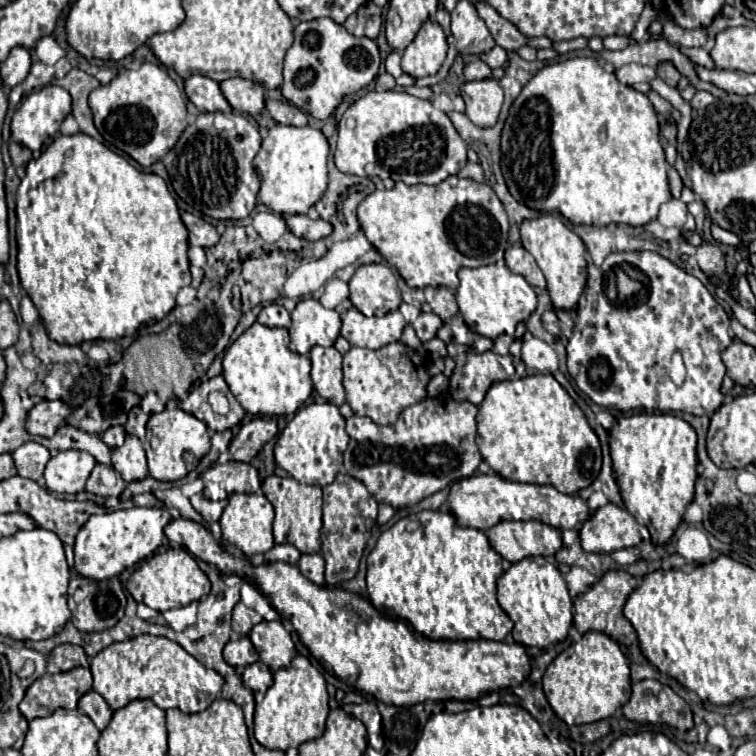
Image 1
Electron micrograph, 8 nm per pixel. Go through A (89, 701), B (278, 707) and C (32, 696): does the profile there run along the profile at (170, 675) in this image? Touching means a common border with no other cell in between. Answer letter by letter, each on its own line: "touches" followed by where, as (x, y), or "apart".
A: touches (104, 699)
B: apart
C: touches (92, 677)

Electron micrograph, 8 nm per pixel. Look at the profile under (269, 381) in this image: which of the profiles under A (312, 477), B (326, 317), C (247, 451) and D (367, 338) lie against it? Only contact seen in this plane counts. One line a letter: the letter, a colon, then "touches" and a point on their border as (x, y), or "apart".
A: touches (301, 406)
B: touches (291, 348)
C: touches (264, 416)
D: apart

